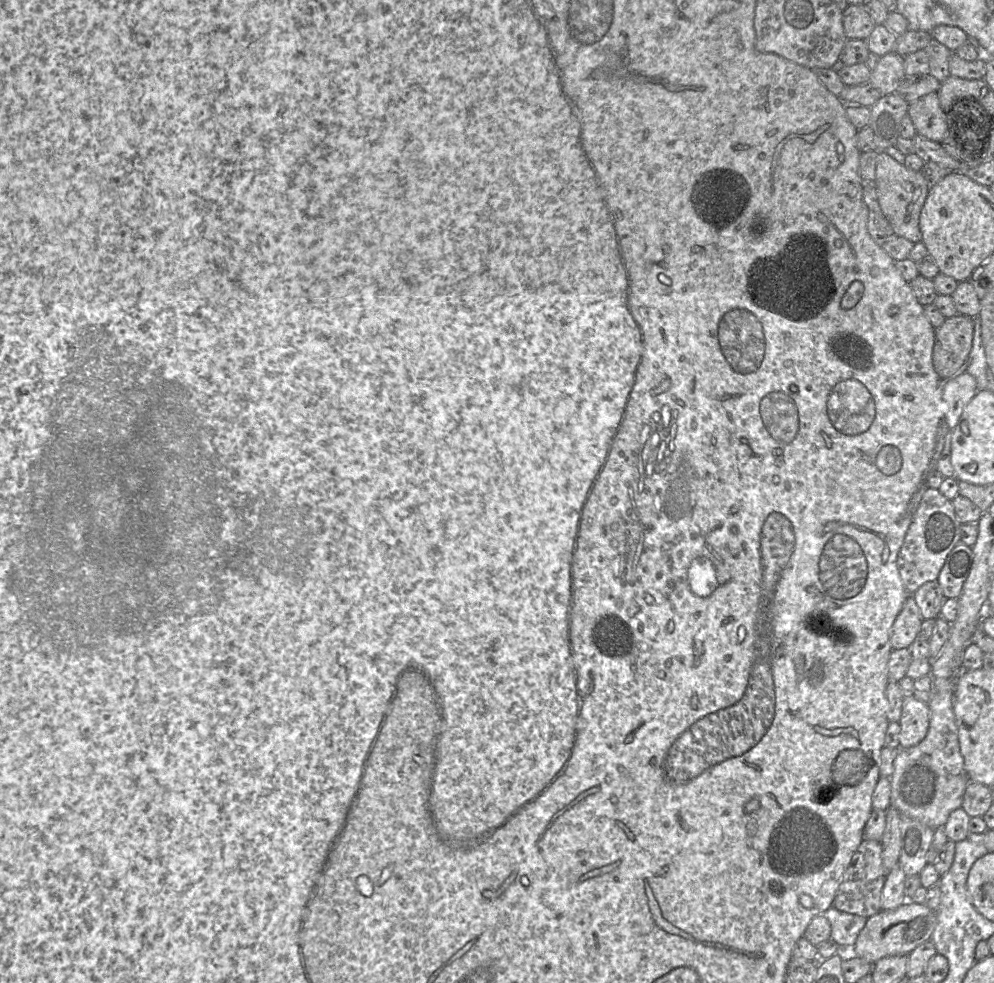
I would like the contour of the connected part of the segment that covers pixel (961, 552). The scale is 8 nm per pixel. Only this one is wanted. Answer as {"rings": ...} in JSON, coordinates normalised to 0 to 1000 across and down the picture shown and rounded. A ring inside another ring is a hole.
{"rings":[[[965,551],[954,564],[943,589],[953,609],[965,608],[976,584],[979,566],[978,557],[968,551]]]}

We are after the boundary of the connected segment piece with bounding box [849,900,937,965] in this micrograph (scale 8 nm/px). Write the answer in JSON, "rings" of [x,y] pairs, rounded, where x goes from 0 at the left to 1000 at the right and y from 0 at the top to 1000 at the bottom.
{"rings":[[[912,916],[899,926],[886,926],[881,931],[874,933],[854,969],[877,982],[889,974],[913,972],[923,962],[937,956],[942,939],[941,927],[931,920],[923,920]]]}

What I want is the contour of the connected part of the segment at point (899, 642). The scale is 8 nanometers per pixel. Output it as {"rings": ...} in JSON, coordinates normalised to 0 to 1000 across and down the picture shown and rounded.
{"rings":[[[914,606],[896,639],[897,659],[915,659],[926,643],[929,631],[919,606]]]}

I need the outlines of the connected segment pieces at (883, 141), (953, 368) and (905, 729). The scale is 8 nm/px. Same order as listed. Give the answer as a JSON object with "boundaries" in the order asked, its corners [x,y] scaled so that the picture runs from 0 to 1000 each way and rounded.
{"boundaries":[[[[904,96],[887,98],[876,112],[874,128],[880,137],[881,153],[890,155],[899,149],[905,139],[905,127],[908,119],[913,117],[914,105]]],[[[962,320],[942,335],[939,373],[951,388],[972,377],[980,342],[980,326]]],[[[920,708],[910,709],[904,736],[906,739],[904,761],[923,758],[934,746],[936,736],[934,716],[923,712]]]]}

